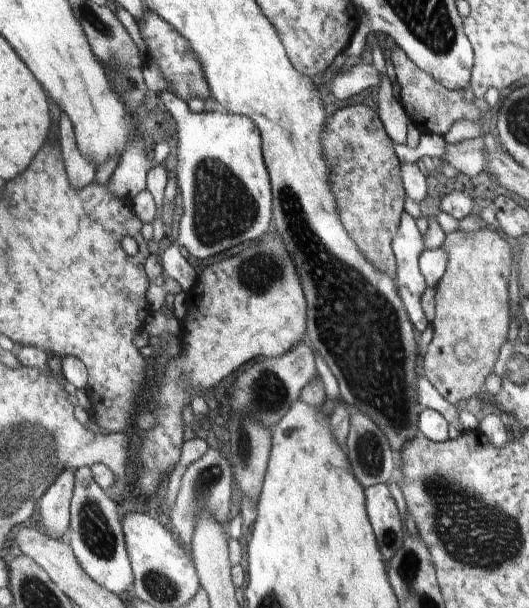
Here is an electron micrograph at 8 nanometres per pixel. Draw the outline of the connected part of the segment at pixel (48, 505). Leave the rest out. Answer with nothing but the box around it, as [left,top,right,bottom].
[37,468,75,540]

